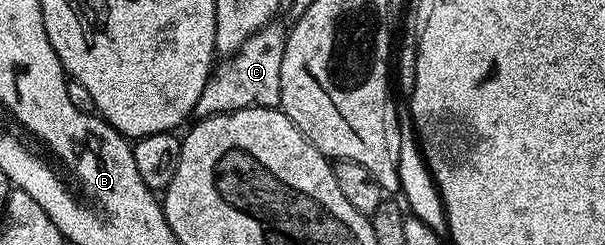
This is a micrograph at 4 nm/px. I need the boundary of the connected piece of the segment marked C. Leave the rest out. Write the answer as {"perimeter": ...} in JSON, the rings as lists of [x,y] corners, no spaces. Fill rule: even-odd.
{"perimeter":[[[270,21],[266,27],[260,27],[255,34],[247,37],[247,41],[234,55],[222,58],[213,68],[207,85],[203,85],[203,93],[199,93],[199,101],[195,101],[193,115],[197,119],[206,119],[212,115],[222,115],[228,111],[238,111],[248,107],[281,106],[281,70],[283,69],[283,49],[285,48],[286,28],[280,27],[277,21]]]}

